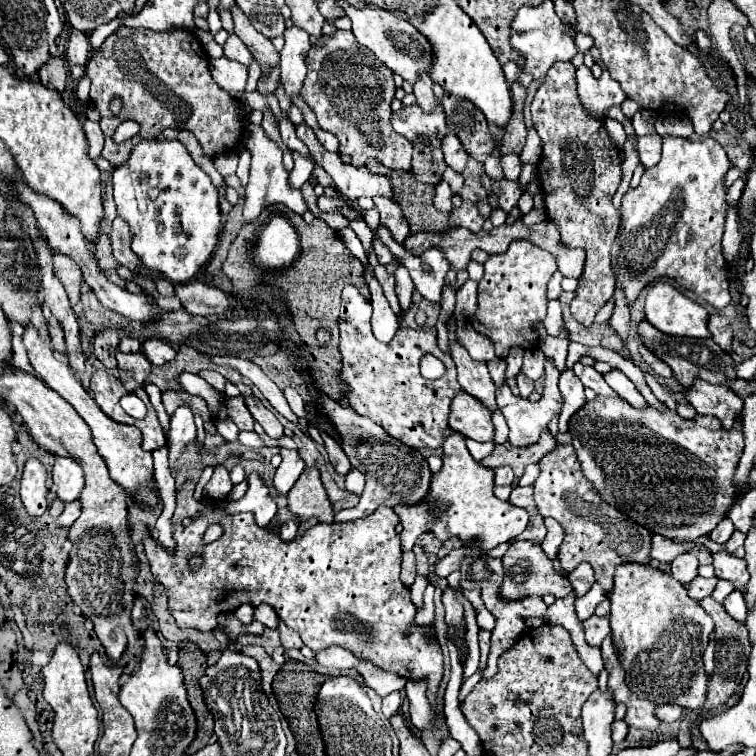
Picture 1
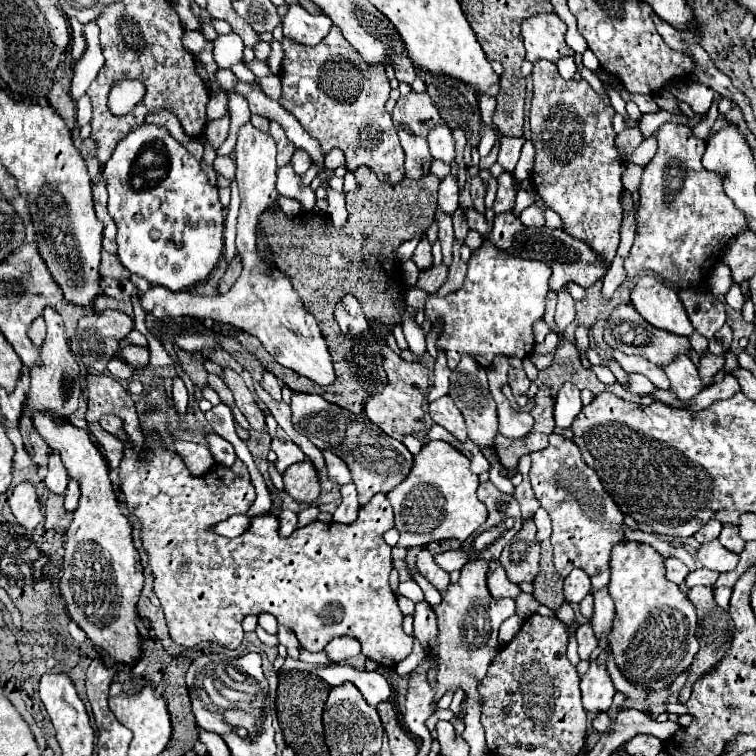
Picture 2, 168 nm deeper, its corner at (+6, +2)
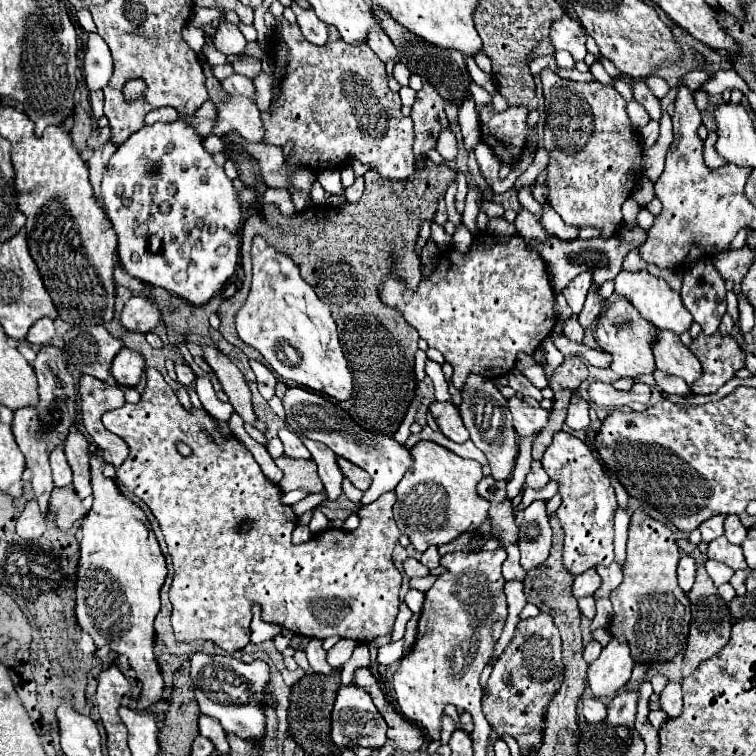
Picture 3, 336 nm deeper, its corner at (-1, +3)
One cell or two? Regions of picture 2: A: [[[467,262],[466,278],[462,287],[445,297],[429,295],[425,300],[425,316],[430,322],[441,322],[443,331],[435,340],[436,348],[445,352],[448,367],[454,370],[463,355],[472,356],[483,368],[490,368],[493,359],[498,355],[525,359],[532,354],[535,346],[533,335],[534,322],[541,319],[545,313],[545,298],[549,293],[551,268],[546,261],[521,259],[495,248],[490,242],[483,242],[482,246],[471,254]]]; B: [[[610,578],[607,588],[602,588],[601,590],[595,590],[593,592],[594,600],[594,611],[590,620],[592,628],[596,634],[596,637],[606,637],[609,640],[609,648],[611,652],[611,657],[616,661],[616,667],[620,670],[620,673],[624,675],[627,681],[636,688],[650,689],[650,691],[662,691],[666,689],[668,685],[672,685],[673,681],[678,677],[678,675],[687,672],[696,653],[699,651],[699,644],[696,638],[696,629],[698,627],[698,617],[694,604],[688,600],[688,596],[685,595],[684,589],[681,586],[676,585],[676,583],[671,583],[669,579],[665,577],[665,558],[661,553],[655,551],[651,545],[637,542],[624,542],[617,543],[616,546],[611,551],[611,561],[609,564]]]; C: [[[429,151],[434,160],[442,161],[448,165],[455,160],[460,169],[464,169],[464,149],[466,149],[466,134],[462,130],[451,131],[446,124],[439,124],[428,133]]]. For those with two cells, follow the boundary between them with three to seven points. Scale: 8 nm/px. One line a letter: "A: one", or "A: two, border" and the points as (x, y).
A: one
B: two, border (607, 588), (607, 592), (614, 605), (614, 614), (608, 635), (609, 639)
C: two, border (453, 132), (454, 146), (455, 159)

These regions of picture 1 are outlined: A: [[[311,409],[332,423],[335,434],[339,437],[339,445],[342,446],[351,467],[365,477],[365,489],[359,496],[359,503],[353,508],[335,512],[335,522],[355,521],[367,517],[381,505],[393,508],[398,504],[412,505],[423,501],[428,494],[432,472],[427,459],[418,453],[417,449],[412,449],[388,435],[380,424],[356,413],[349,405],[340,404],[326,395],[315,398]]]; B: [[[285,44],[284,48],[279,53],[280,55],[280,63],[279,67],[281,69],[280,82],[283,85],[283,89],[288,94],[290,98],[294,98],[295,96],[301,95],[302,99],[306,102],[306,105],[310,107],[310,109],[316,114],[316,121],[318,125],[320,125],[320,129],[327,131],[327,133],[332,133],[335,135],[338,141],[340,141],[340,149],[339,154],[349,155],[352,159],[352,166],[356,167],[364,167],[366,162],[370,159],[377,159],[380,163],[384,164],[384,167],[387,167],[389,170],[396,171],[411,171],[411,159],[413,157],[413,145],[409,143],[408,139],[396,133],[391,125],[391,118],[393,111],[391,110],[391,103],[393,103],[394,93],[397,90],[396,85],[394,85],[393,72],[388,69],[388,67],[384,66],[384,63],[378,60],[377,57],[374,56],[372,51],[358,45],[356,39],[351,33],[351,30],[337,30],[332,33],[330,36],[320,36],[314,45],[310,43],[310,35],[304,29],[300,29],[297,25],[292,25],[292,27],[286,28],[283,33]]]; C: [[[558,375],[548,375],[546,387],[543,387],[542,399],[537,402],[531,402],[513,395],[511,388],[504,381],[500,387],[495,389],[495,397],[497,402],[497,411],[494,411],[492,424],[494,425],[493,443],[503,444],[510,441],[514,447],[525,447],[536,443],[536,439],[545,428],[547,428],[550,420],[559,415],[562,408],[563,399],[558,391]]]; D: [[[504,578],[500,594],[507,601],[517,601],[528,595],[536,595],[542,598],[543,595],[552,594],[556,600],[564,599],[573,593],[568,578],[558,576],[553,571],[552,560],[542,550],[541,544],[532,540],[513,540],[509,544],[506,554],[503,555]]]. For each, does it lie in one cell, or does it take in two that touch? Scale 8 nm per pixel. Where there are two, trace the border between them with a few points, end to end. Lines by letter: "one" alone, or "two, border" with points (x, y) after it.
A: one
B: two, border (311, 45), (304, 59), (306, 73), (299, 94)
C: two, border (497, 410), (500, 411), (507, 426), (508, 440)
D: one

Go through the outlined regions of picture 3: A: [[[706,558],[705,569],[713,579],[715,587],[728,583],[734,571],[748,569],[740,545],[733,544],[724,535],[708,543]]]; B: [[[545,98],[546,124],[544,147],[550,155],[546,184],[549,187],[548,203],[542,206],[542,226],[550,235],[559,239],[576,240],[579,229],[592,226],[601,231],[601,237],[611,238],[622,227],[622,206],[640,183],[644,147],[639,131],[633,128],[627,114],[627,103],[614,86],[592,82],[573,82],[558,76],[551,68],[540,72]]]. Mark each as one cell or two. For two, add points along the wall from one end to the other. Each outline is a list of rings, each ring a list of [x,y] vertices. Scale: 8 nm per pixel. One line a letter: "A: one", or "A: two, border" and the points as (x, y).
A: two, border (707, 559), (720, 561), (734, 570)
B: two, border (548, 203), (566, 223), (579, 227)

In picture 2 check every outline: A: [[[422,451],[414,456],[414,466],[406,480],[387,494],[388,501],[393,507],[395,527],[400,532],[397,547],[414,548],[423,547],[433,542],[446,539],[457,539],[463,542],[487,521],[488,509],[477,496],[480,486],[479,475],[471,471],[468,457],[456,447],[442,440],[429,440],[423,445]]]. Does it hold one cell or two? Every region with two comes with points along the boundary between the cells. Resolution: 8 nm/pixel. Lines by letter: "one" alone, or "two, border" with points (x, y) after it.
A: one

